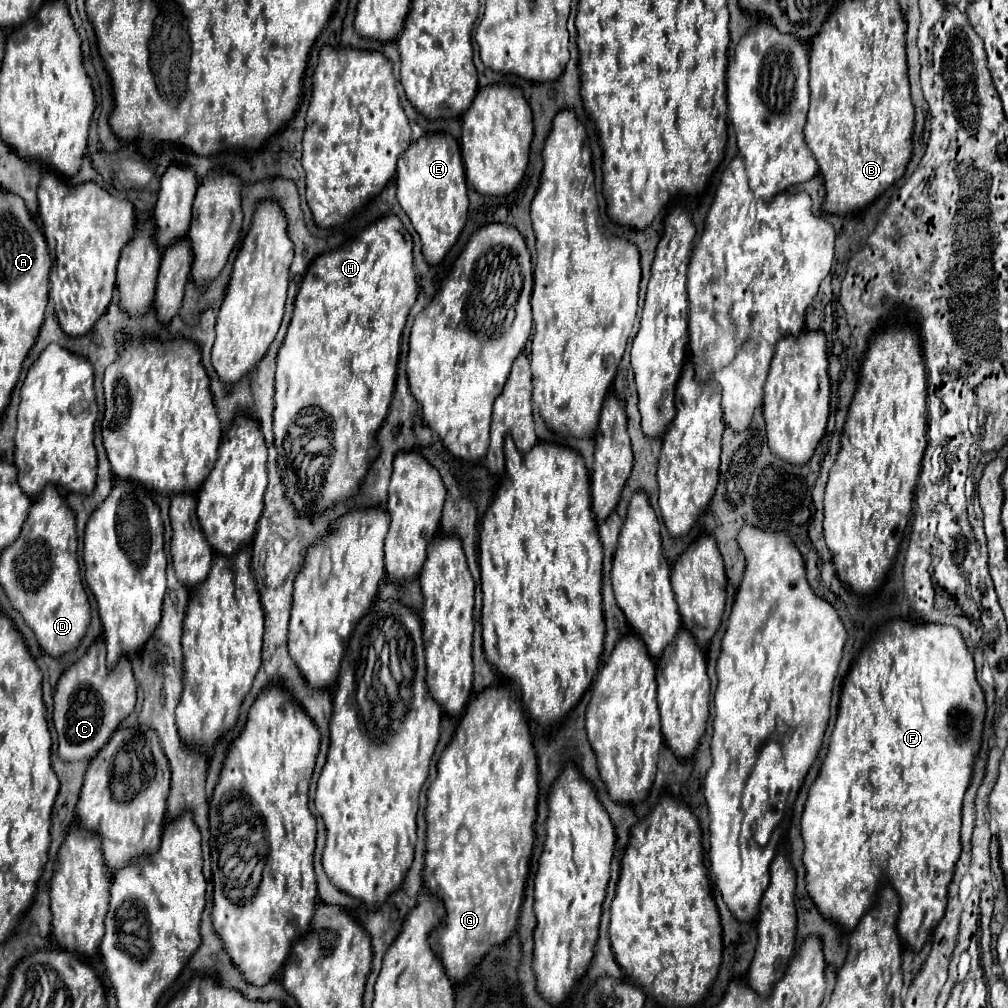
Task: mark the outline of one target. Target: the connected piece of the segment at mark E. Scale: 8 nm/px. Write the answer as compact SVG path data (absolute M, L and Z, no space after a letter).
M444 131L420 137L398 159L396 187L396 199L420 235L424 259L430 265L438 265L458 239L468 213L466 177L458 141Z

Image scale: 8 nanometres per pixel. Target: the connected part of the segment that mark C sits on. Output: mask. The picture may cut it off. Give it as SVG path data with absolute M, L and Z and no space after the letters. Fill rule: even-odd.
M94 641L88 651L74 663L70 665L58 679L56 691L54 691L54 727L58 735L58 755L64 761L80 761L80 759L92 759L104 743L108 743L110 735L116 731L122 719L126 719L136 705L136 683L132 675L130 661L126 657L120 657L118 661L118 671L108 669L106 665L106 645L104 641Z

